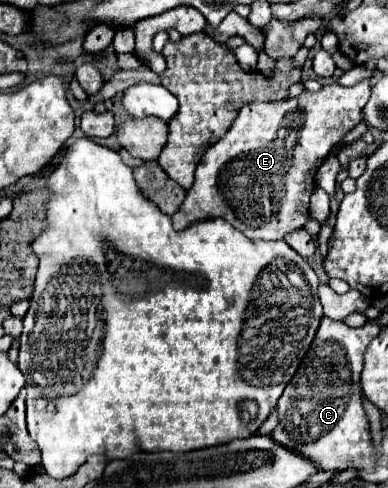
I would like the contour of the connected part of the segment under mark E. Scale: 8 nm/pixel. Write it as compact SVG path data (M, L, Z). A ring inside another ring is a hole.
M362 81L354 87L326 85L318 93L304 91L302 99L286 99L280 103L252 103L246 105L230 131L214 143L202 157L196 169L196 181L186 193L182 207L174 213L172 223L176 231L184 231L196 221L222 217L250 239L280 241L290 231L300 231L310 221L310 195L316 189L314 175L328 157L330 149L362 121L362 109L370 97L370 81Z

